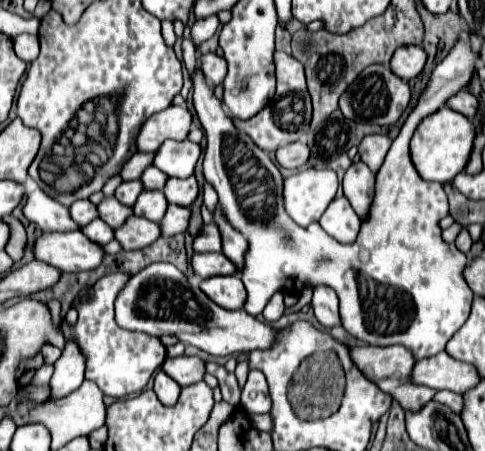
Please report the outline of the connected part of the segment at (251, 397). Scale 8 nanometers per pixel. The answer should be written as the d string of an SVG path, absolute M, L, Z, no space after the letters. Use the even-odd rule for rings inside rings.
M250 371L248 381L242 389L242 407L250 413L268 413L272 407L272 401L266 389L268 385L262 371Z

